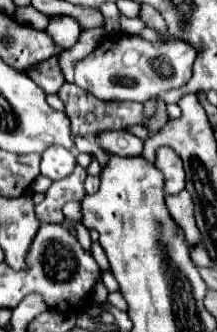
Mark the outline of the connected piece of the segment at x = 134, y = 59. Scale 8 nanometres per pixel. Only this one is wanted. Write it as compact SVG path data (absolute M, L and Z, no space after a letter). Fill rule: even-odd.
M117 33L105 37L97 49L75 63L75 85L93 93L105 101L137 101L145 103L147 99L133 99L133 97L159 97L169 89L183 87L191 79L191 67L197 53L185 41L169 41L169 43L149 43L135 35ZM129 81L129 95L123 85Z

